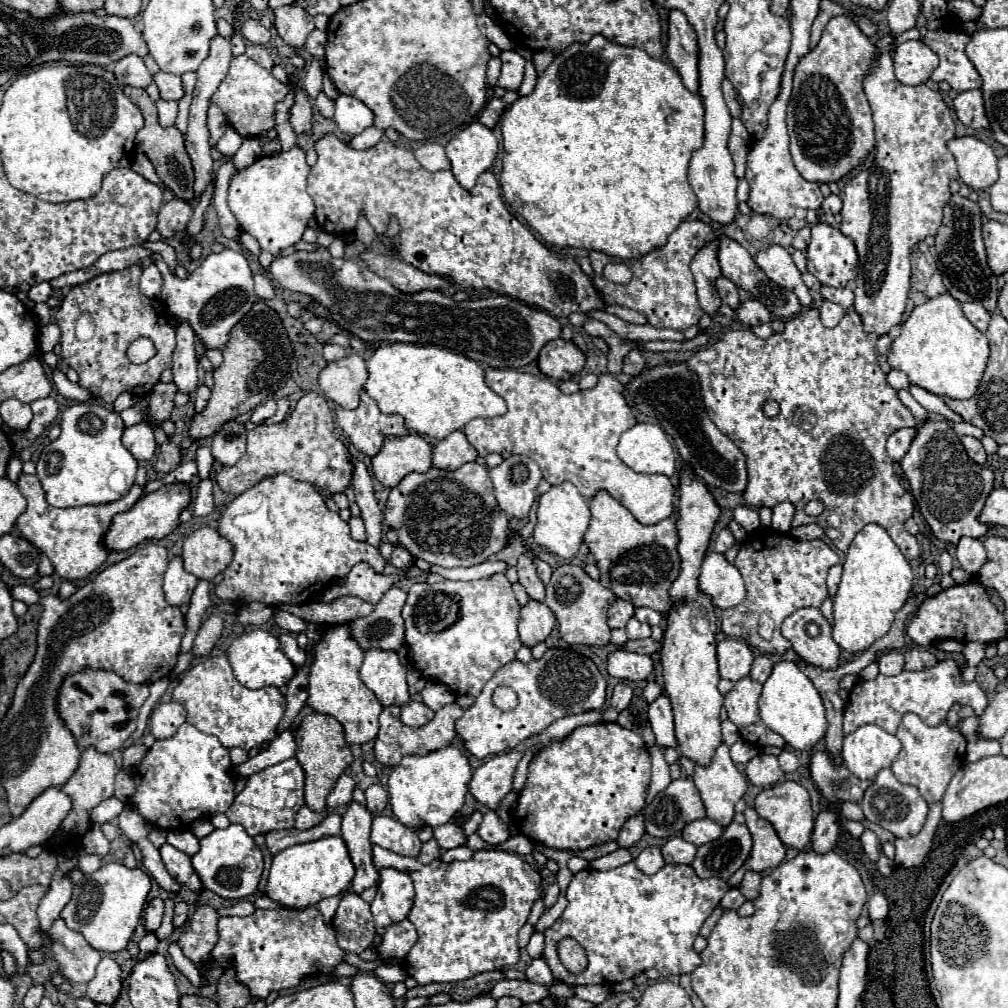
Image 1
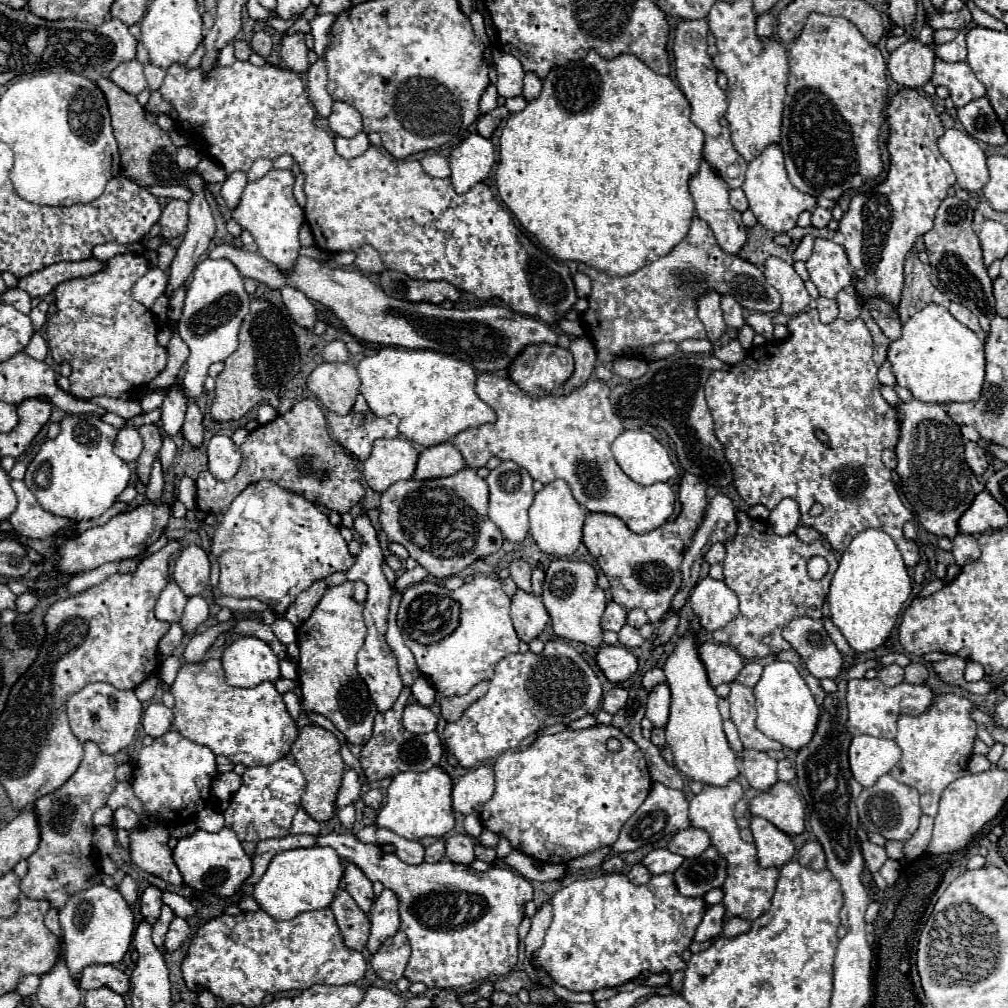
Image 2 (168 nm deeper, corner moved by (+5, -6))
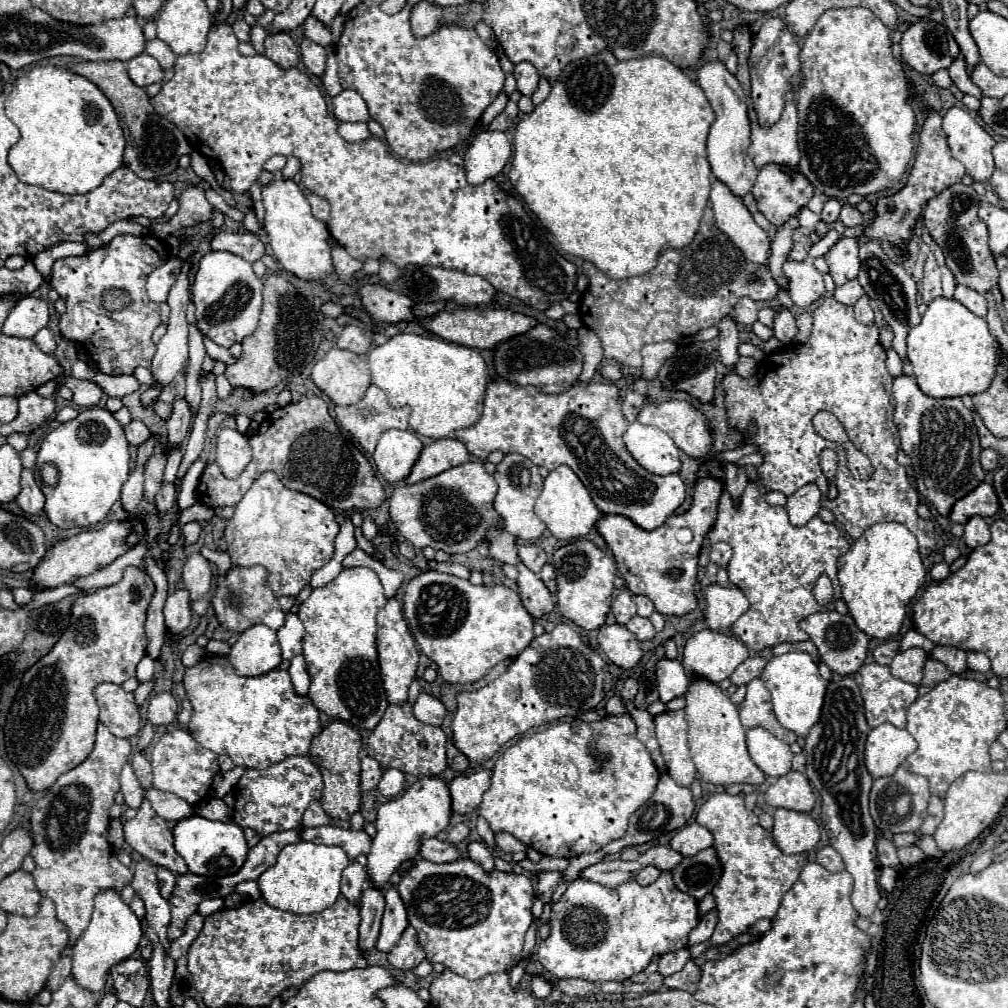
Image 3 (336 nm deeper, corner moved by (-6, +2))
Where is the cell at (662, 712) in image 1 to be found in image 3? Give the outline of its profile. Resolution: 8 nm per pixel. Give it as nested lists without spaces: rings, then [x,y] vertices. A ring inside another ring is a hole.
[[[660,658],[656,664],[656,678],[658,678],[658,692],[660,700],[666,704],[668,700],[686,694],[690,686],[690,678],[684,674],[684,668],[678,660]]]

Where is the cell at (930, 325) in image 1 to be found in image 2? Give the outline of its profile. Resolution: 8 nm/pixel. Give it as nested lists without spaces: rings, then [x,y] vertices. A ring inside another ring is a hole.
[[[929,304],[907,320],[907,324],[901,330],[901,338],[889,344],[887,360],[891,362],[897,384],[909,388],[913,398],[921,402],[937,402],[937,404],[973,402],[979,398],[985,380],[984,341],[973,330],[957,322],[951,316],[951,312],[939,304]]]

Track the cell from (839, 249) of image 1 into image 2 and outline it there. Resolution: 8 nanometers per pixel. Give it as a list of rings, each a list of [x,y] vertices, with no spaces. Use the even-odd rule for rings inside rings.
[[[815,238],[813,254],[805,262],[811,282],[825,298],[835,298],[839,290],[847,288],[853,278],[845,248],[827,238]]]

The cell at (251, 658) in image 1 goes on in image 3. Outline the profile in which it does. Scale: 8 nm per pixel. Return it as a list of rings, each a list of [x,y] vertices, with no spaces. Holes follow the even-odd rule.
[[[264,624],[244,630],[238,642],[230,648],[228,660],[238,676],[260,676],[276,670],[282,662],[276,632]]]

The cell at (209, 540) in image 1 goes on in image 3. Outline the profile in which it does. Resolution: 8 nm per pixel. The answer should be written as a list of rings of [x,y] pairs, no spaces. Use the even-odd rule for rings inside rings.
[[[200,552],[192,554],[186,560],[182,570],[182,582],[184,582],[184,588],[190,592],[192,602],[204,598],[210,592],[212,568],[210,568],[210,562]]]

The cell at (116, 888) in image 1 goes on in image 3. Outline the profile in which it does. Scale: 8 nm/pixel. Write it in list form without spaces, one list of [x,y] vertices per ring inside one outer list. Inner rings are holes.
[[[114,890],[100,892],[94,898],[94,914],[90,926],[84,930],[84,934],[78,938],[74,950],[72,950],[72,976],[78,986],[100,992],[104,990],[106,976],[112,966],[132,956],[132,952],[138,948],[138,942],[142,938],[142,928],[134,912],[128,904],[122,902],[120,894]]]

